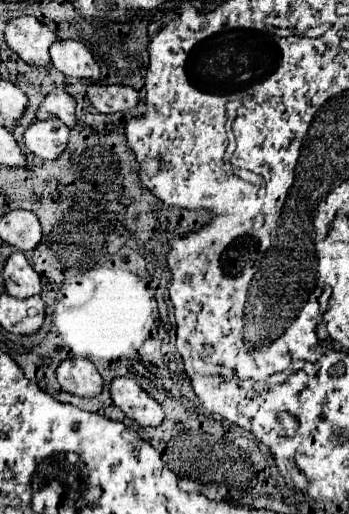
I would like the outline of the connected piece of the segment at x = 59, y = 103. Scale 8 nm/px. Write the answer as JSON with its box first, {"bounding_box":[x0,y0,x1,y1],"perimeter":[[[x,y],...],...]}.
{"bounding_box":[38,89,76,127],"perimeter":[[[54,89],[44,103],[40,105],[38,119],[52,119],[58,117],[60,121],[64,121],[68,127],[76,125],[76,101],[72,95],[68,95],[64,89]]]}

